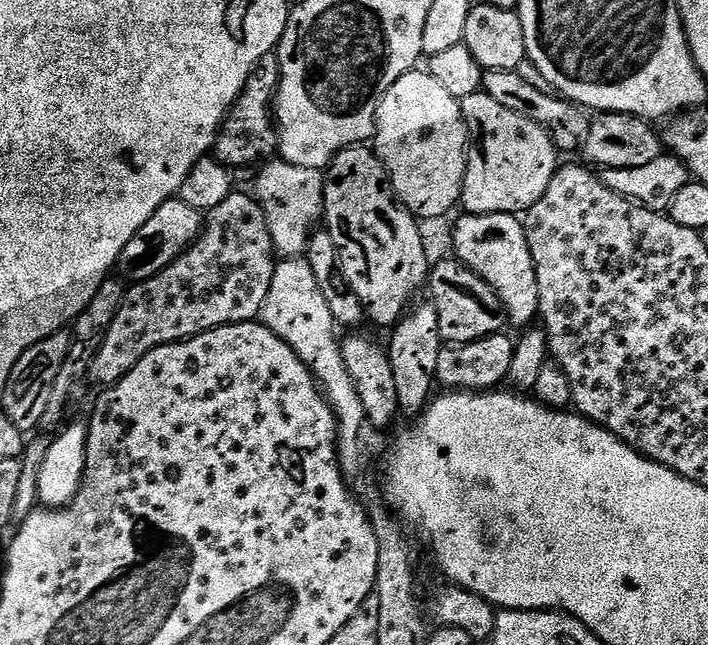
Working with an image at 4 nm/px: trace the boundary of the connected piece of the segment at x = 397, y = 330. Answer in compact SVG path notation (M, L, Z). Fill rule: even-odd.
M430 302L417 303L409 307L404 317L391 329L386 351L390 358L390 370L394 370L394 387L398 390L400 412L419 414L433 399L438 381L438 354L442 347L440 331L438 330L438 310Z

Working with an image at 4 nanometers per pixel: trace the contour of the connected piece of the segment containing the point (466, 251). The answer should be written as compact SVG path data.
M513 214L461 215L452 232L452 244L456 247L455 259L478 274L502 302L509 325L523 330L537 319L540 311L538 282L534 274L534 258L528 249L524 225Z

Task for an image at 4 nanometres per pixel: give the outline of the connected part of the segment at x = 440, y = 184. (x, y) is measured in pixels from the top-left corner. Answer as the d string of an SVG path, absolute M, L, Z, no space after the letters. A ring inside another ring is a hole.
M427 70L407 72L386 90L376 115L374 151L380 158L395 199L421 221L436 220L460 204L468 161L468 129L462 118L460 101L455 100Z

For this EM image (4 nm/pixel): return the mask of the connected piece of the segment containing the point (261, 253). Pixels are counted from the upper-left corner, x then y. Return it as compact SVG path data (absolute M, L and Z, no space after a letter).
M233 190L226 202L218 202L218 206L207 209L200 235L174 263L154 274L154 278L133 283L125 291L122 306L110 326L110 334L106 334L106 342L102 342L102 350L98 350L98 358L94 358L92 363L91 383L99 386L117 384L126 378L126 374L130 374L130 370L134 370L134 366L138 366L142 358L146 358L146 354L150 354L150 350L158 350L158 346L189 340L227 324L255 321L266 302L277 263L276 249L272 247L260 201L255 195L248 193L247 196L240 190Z

